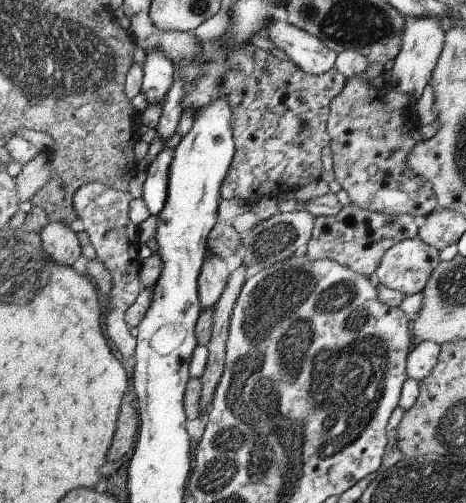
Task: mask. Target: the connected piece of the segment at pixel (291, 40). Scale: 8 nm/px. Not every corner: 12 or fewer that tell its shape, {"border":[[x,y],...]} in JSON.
{"border":[[273,21],[264,35],[304,73],[323,75],[338,55],[313,34]]}

